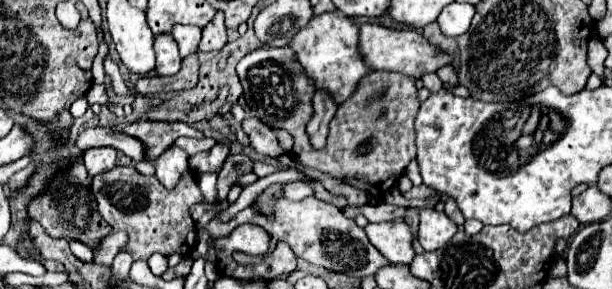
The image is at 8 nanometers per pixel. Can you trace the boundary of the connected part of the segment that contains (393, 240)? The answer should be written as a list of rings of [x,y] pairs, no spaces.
[[[378,222],[368,224],[364,228],[368,234],[372,246],[378,248],[378,252],[394,264],[410,264],[414,258],[412,248],[412,232],[408,224],[404,222]]]

